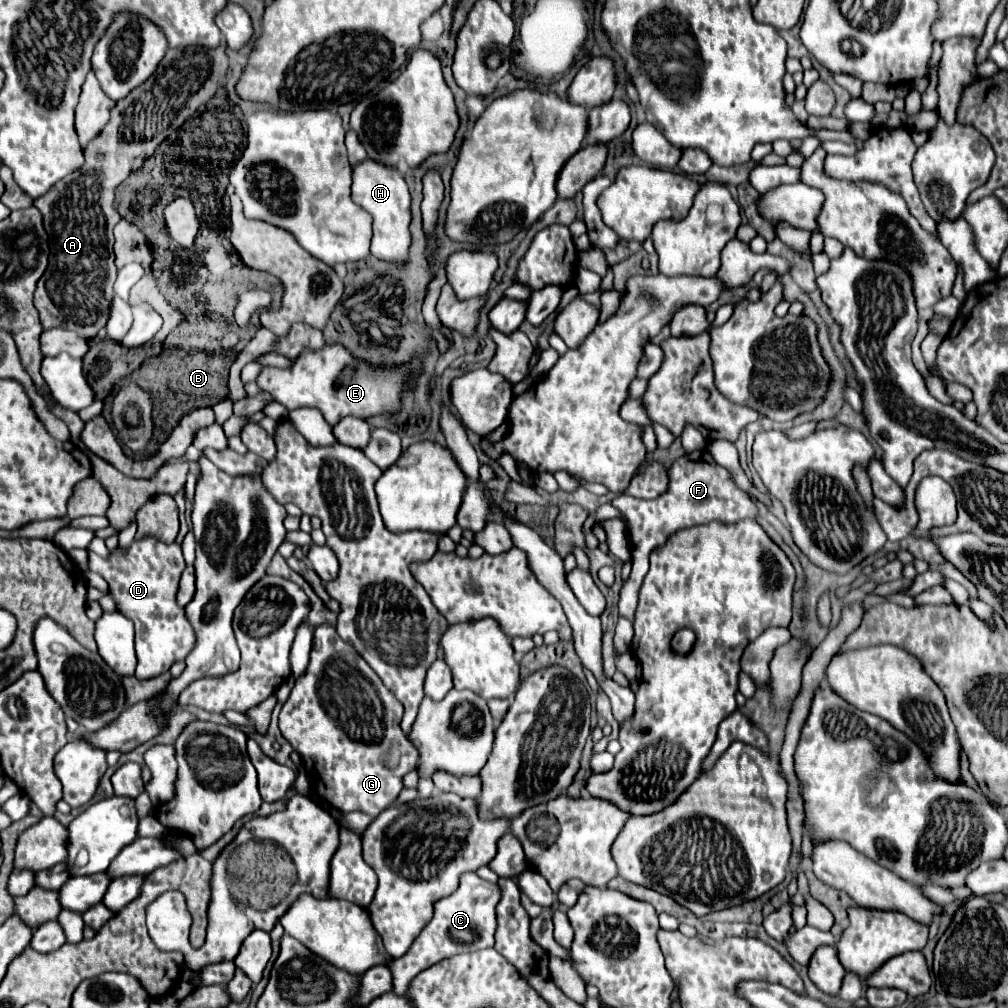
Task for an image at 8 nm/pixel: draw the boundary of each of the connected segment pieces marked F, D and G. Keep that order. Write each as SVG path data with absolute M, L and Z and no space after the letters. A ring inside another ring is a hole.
M694 452L678 458L668 472L670 472L670 486L666 494L662 494L660 498L638 500L632 496L618 496L610 502L622 514L630 540L632 572L628 582L622 586L620 600L618 600L618 614L628 618L630 622L634 620L638 590L648 572L648 556L652 554L652 550L664 544L678 530L696 524L710 524L710 522L736 524L746 518L754 520L758 514L758 508L748 496L748 492L738 488L736 482L732 480L732 474L724 466L718 466L706 452Z
M144 536L142 540L134 540L126 550L122 550L122 548L112 550L108 560L90 552L88 566L90 566L92 572L96 572L104 580L108 580L110 596L116 602L116 610L122 612L126 618L130 618L134 622L134 626L136 626L136 656L138 656L136 678L140 678L140 680L156 678L156 676L168 672L174 662L182 662L190 654L190 650L196 644L196 634L194 634L192 624L186 618L184 608L176 604L180 574L186 568L184 558L182 558L182 550L180 550L180 546L176 542L174 544L164 544L164 542L160 542L160 540L152 538L152 536Z
M320 624L314 628L310 662L304 674L296 678L296 686L292 688L288 702L282 706L280 732L302 756L312 792L342 812L360 810L376 818L384 808L390 808L396 802L404 788L402 776L416 770L418 764L418 750L400 728L402 712L402 704L362 660L362 656L340 640L334 626Z

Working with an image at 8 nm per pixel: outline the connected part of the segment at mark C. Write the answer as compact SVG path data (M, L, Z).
M464 872L464 876L460 876L458 888L450 896L444 896L442 900L434 904L432 920L424 926L424 930L412 942L410 950L402 958L392 960L388 964L392 968L392 974L396 976L394 992L406 994L410 980L418 976L418 972L438 964L444 958L450 958L454 954L492 948L494 932L496 932L496 904L498 902L500 902L500 888L496 884L482 880L476 872Z

